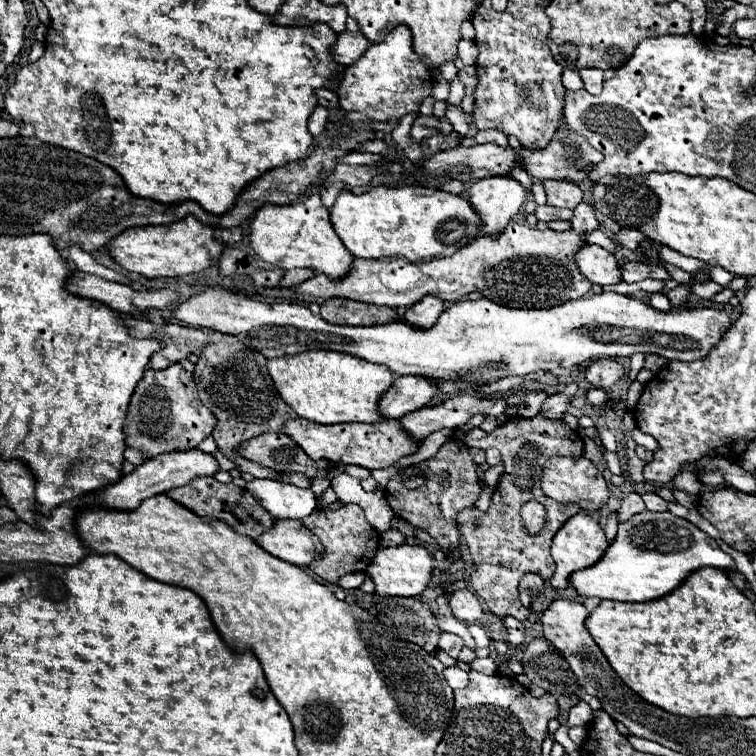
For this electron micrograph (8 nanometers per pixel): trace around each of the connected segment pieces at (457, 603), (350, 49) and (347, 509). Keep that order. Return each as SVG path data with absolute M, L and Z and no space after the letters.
M459 590L455 594L449 594L449 606L455 618L463 622L479 622L489 616L489 612L481 608L479 598L471 590Z
M345 30L343 34L339 34L335 46L333 46L333 54L335 54L335 62L343 64L343 66L351 66L355 60L361 58L361 54L369 48L369 40L361 34L361 32L349 32Z
M343 504L337 510L317 509L311 516L303 518L301 522L309 530L313 530L325 546L325 556L321 560L315 560L309 568L331 584L335 584L343 574L363 572L371 564L371 558L375 556L379 548L379 534L367 522L361 506L357 504Z

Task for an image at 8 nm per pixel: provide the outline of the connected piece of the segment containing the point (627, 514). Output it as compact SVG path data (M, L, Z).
M631 492L631 494L627 494L623 498L623 502L621 502L619 510L617 510L619 512L619 522L623 522L623 520L631 518L631 514L637 514L637 512L643 512L643 510L645 510L645 504L641 500L641 494Z

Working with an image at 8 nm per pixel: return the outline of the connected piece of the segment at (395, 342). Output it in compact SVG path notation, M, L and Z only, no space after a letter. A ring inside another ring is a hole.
M211 286L201 294L185 300L179 308L173 310L173 316L189 326L205 326L211 330L219 330L225 334L235 334L243 344L259 350L267 358L283 356L283 354L297 354L303 350L337 350L359 356L373 364L387 366L397 376L421 376L429 382L435 382L437 390L457 390L459 392L459 374L463 370L471 372L475 378L477 388L489 384L491 378L507 376L527 376L537 370L553 370L553 368L569 368L573 364L581 364L593 358L623 358L631 356L633 352L653 352L667 360L693 360L701 358L711 350L711 346L725 334L733 318L725 310L717 308L695 308L695 310L677 310L677 312L657 312L649 304L615 292L593 294L579 300L569 300L553 308L541 310L521 310L521 308L507 308L495 304L487 298L481 300L459 300L447 308L433 328L417 328L407 322L391 322L391 324L377 324L377 326L339 326L325 322L319 314L313 314L307 306L301 304L287 304L287 302L267 302L257 300L255 296L247 294L245 290L227 290L221 286Z

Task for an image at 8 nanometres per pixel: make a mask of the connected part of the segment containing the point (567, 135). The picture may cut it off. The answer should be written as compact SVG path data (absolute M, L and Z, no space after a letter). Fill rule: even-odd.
M559 128L551 138L551 142L547 144L547 148L541 148L541 150L523 148L523 168L537 180L555 178L555 180L581 182L587 178L587 170L591 170L591 166L599 164L601 160L603 160L603 154L595 152L595 148L589 142L585 142L585 138L579 138L579 134L575 134L569 128Z

